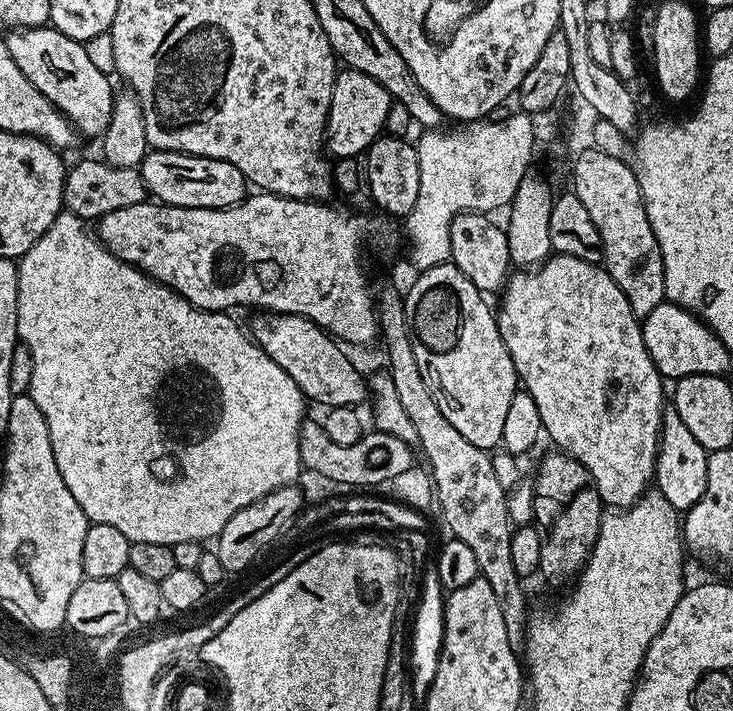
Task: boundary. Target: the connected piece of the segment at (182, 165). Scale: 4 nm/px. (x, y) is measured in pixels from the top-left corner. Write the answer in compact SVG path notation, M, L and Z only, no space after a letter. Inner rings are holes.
M152 150L138 167L145 189L151 195L153 192L156 195L153 197L161 204L183 208L229 208L245 199L250 188L238 166L230 166L230 162L218 158Z

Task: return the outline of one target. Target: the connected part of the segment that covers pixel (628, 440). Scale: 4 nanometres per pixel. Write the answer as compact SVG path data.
M553 254L535 270L513 271L502 289L503 296L504 301L501 302L500 308L498 304L496 312L496 325L502 334L502 342L506 342L506 350L510 350L510 358L514 362L514 370L523 391L528 392L530 398L534 398L534 402L538 402L540 427L546 433L547 439L549 436L556 443L553 445L559 451L582 462L582 466L586 466L586 470L590 470L590 478L594 478L600 499L609 509L623 510L632 507L633 504L640 501L640 497L645 492L649 491L650 485L653 483L656 454L660 448L660 427L666 407L665 381L662 379L660 371L654 366L654 362L650 362L650 354L646 354L646 342L642 338L640 329L641 317L636 316L634 310L630 310L630 302L626 302L626 294L622 294L622 290L618 290L614 278L610 278L610 274L604 271L600 264L591 264L582 258L573 256Z

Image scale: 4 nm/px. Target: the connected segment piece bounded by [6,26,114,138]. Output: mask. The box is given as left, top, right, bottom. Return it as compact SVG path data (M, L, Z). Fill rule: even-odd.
M51 26L12 30L7 33L6 39L10 46L10 58L14 58L14 62L18 62L18 70L22 70L22 74L26 74L26 78L30 78L30 82L34 82L34 86L38 86L38 90L42 90L42 94L46 94L46 98L50 98L52 105L72 123L72 127L76 129L77 133L81 137L103 137L112 113L114 87L112 88L111 82L108 81L111 80L109 73L98 70L98 66L94 66L94 62L90 62L83 43L72 40Z

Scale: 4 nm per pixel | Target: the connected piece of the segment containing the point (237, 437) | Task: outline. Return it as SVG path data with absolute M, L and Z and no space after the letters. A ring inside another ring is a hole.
M65 211L63 214L56 216L54 222L46 230L46 234L42 234L42 238L38 238L38 242L34 242L34 246L30 246L30 250L25 256L19 257L18 260L18 326L16 327L16 335L19 343L24 344L32 351L32 377L28 380L27 391L30 393L32 401L38 406L38 410L42 410L42 418L46 418L46 426L50 430L50 442L54 450L54 462L58 462L58 470L62 474L62 482L66 482L66 490L70 490L70 494L74 494L74 502L78 502L78 506L82 506L82 510L88 516L89 521L94 524L105 524L106 526L115 526L117 530L122 530L122 534L126 534L126 538L132 543L162 543L167 545L177 544L178 542L197 542L211 541L219 536L222 526L226 526L226 522L230 522L232 515L238 510L242 510L246 506L250 506L254 502L258 502L266 494L270 494L275 488L286 488L297 483L300 472L302 473L302 465L300 463L300 425L306 419L304 407L306 401L302 390L298 390L298 386L294 382L294 378L290 378L290 374L286 374L286 370L282 370L280 366L264 350L259 348L256 341L252 339L247 331L244 332L231 320L227 311L207 312L195 306L188 300L183 300L173 288L168 288L165 284L160 284L154 278L150 278L144 272L138 271L134 266L130 266L126 262L122 262L114 254L110 254L110 250L100 243L95 235L88 233L89 225L76 217L73 212Z

